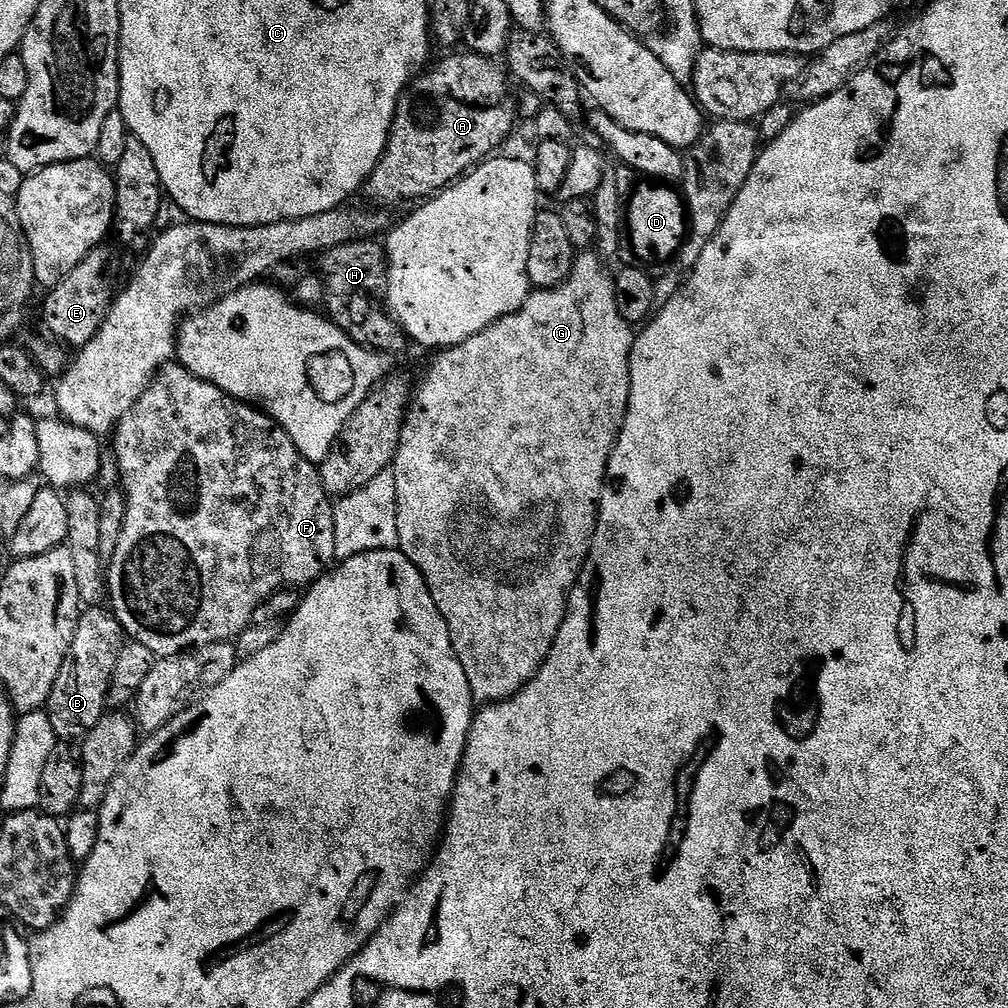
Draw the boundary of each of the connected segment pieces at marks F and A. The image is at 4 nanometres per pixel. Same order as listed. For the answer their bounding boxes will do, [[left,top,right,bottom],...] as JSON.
[[106,362,336,657],[366,50,518,204]]

